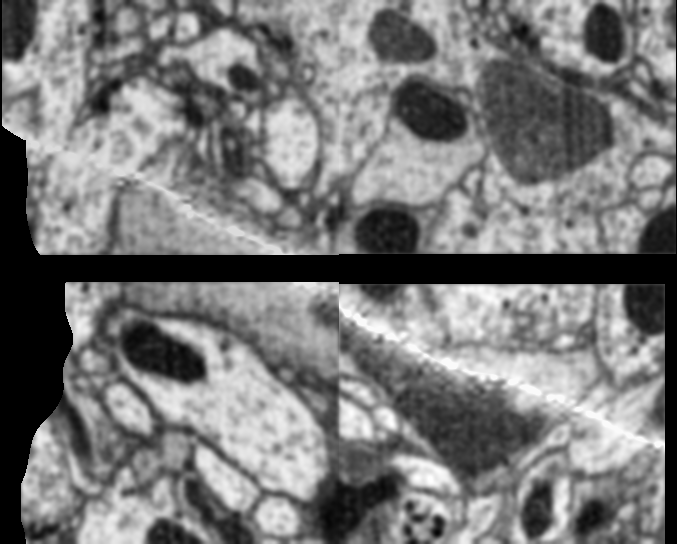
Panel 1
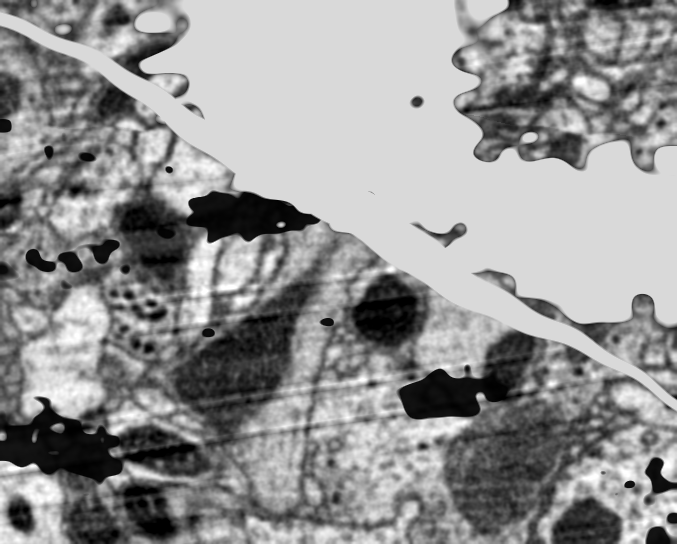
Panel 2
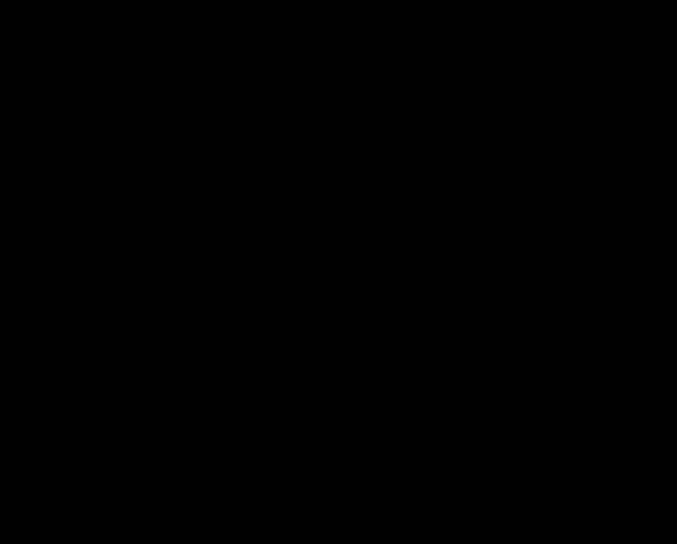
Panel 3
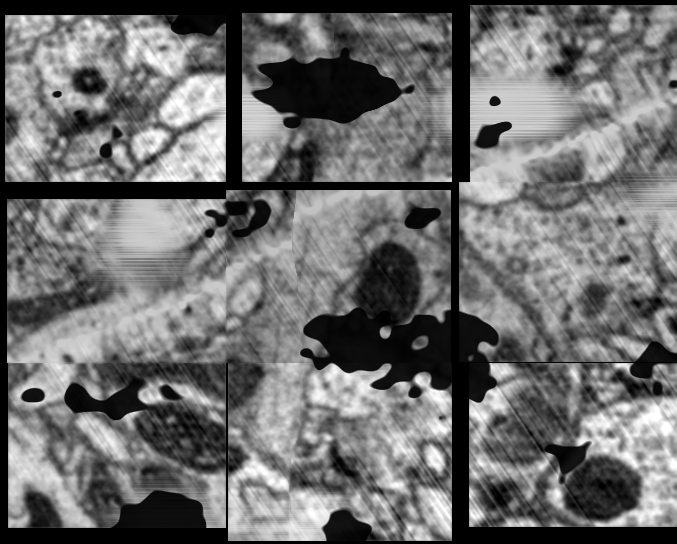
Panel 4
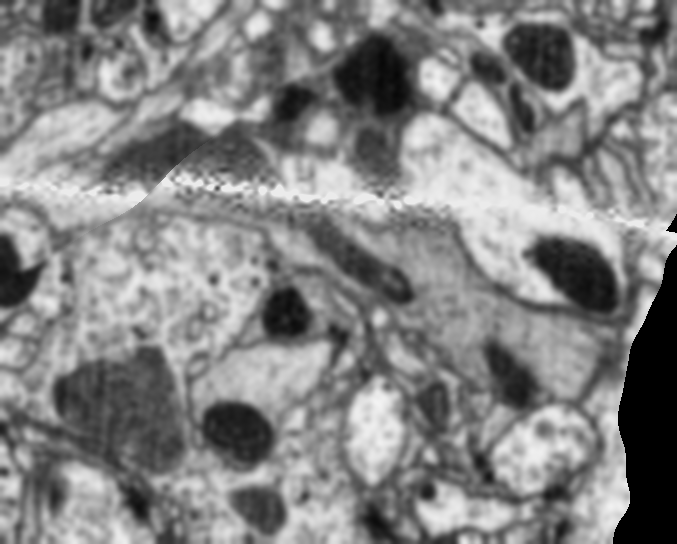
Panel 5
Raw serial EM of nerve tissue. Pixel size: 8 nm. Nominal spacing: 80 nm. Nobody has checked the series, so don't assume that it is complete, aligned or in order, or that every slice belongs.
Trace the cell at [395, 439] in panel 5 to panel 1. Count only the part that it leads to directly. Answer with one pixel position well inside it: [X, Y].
[289, 136]

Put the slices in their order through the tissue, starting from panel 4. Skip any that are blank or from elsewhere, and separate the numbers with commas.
4, 2, 1, 5

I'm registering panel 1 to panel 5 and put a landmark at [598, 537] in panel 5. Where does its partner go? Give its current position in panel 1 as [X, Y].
[62, 46]

